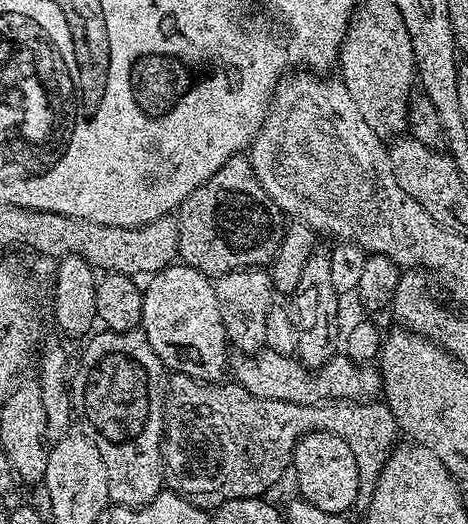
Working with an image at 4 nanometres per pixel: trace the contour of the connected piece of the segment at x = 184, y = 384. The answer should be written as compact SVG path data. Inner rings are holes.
M175 374L166 381L165 400L169 405L170 419L165 424L163 438L163 474L170 491L188 498L207 496L211 506L230 500L259 498L266 488L271 488L283 476L283 471L293 464L293 453L302 436L310 432L331 432L353 450L353 458L359 467L364 493L375 491L381 470L397 447L395 439L401 436L399 423L393 418L386 403L375 398L361 400L328 400L322 404L294 404L269 398L257 398L249 394L238 382L204 382L191 376Z

